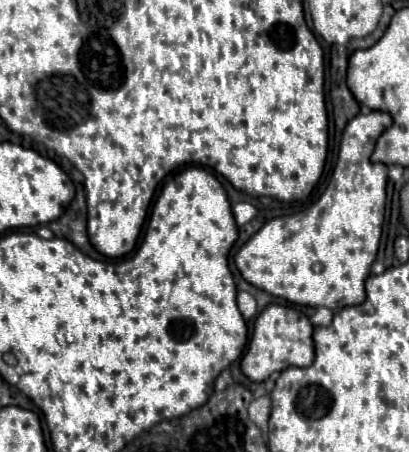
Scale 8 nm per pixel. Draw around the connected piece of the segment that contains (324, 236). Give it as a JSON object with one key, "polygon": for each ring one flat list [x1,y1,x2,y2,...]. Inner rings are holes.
{"polygon":[[379,110,357,114,353,120,347,122,343,140,341,140,337,166,321,198,303,212,269,220,235,254,235,264,241,276,249,284,273,296,279,296,283,300,289,300,301,306,313,306,313,308,325,306,331,310,339,310,345,306,357,306,359,302,365,302,363,282,371,274,371,264,377,256,379,238,383,230,383,218,385,218,385,188,387,188,387,166,381,162,371,162,371,154,373,154,379,134,387,130,391,124,393,124,393,118,387,112,379,112],[315,262,323,264,321,272,313,272]]}

